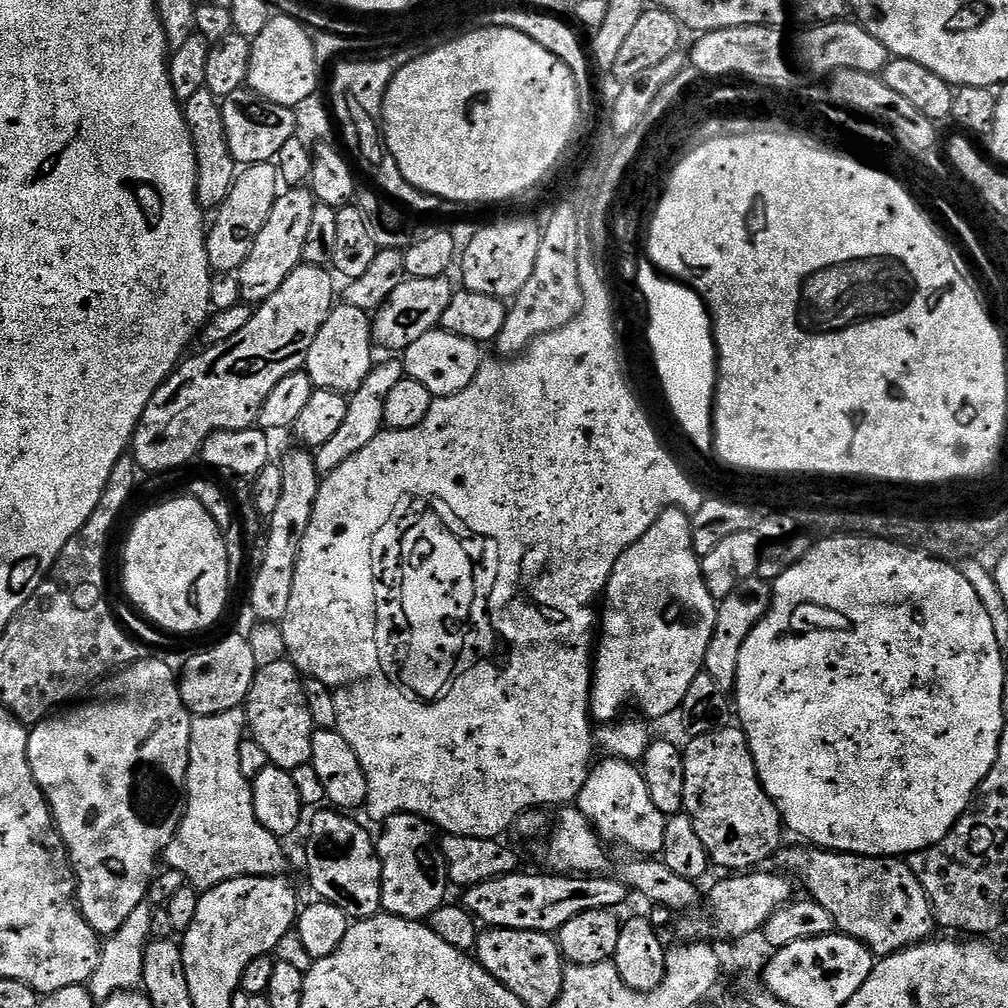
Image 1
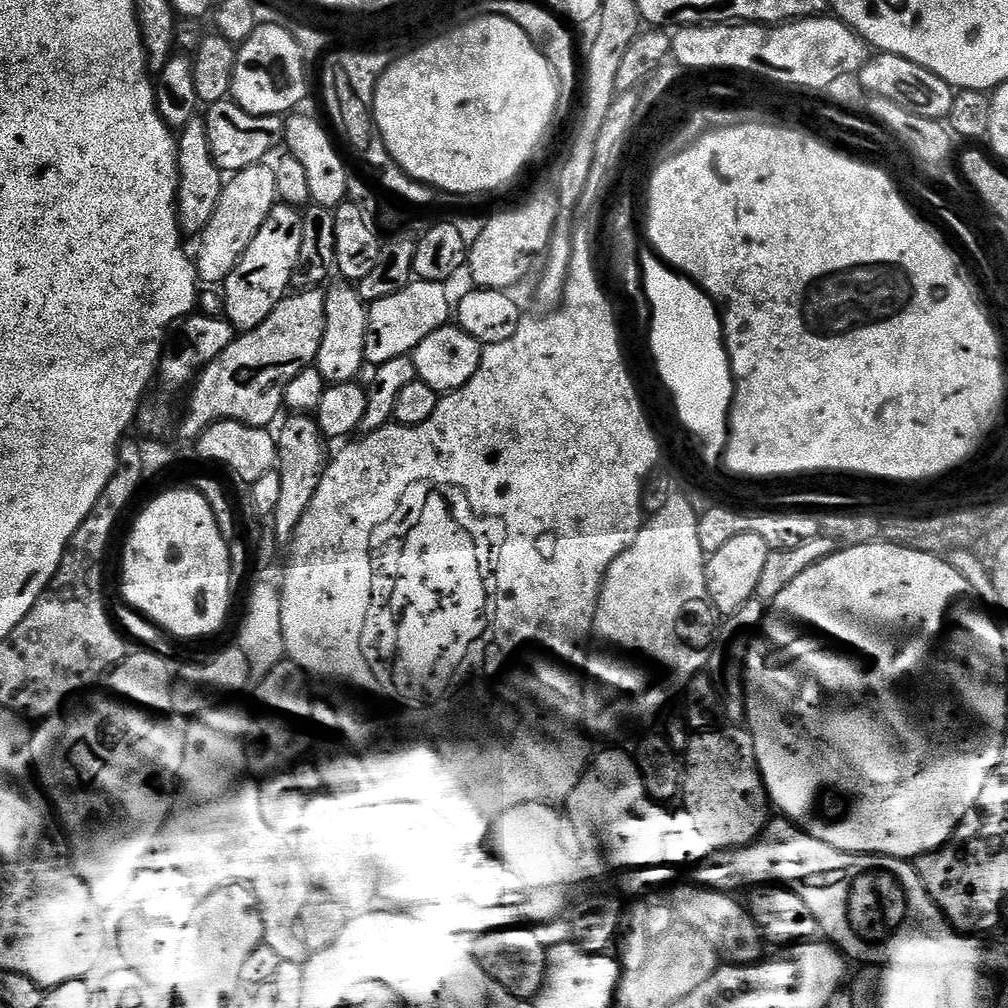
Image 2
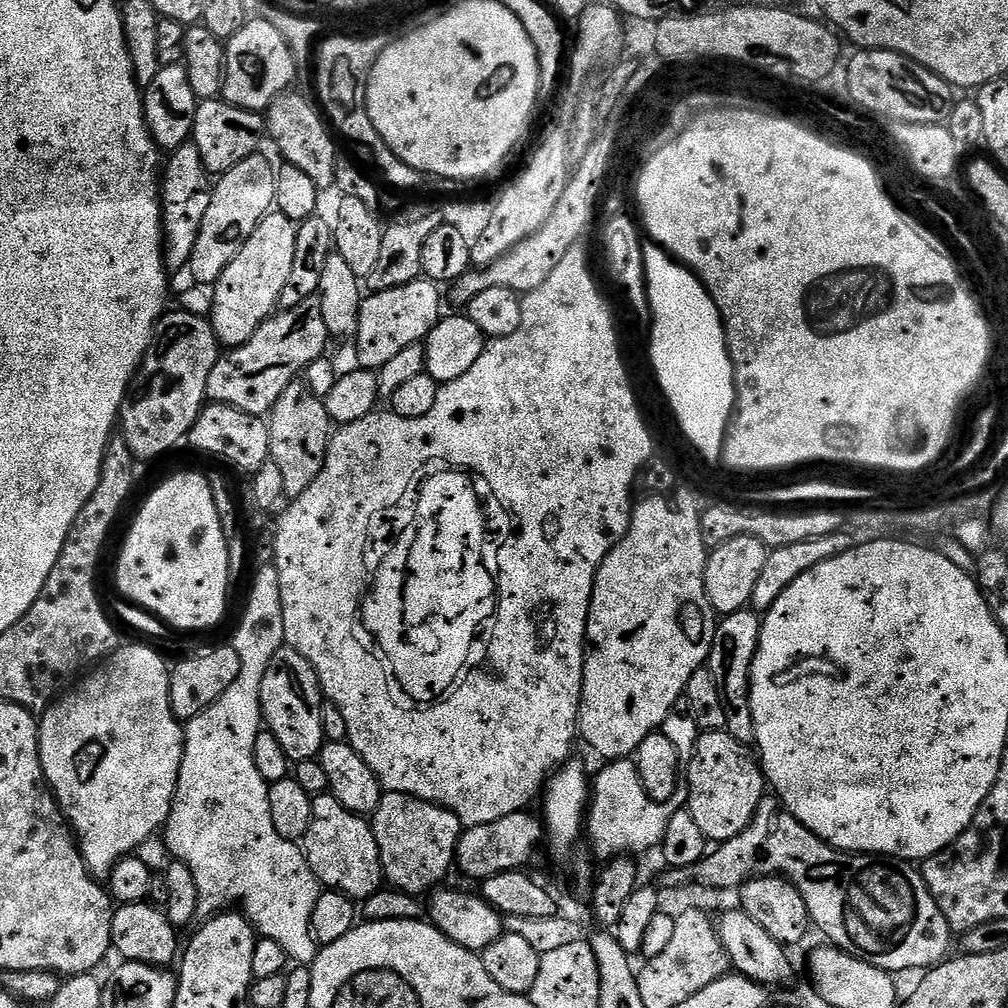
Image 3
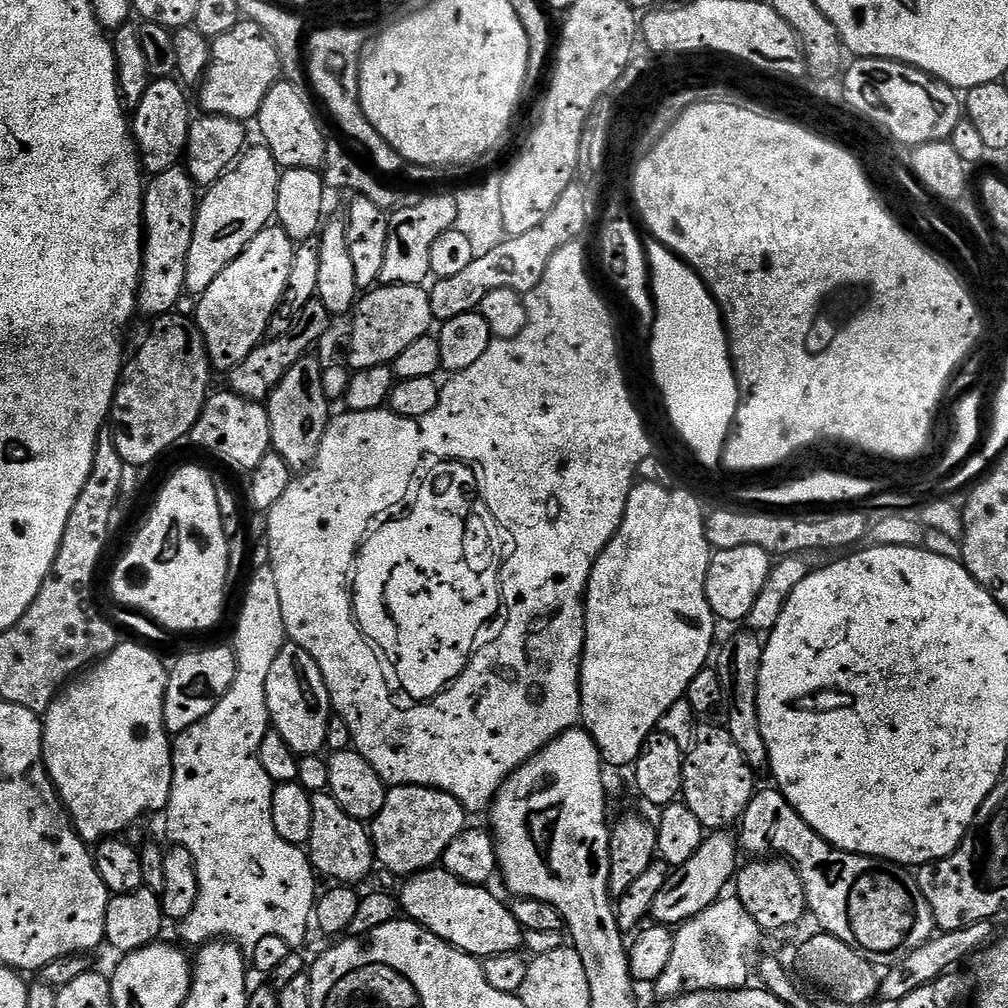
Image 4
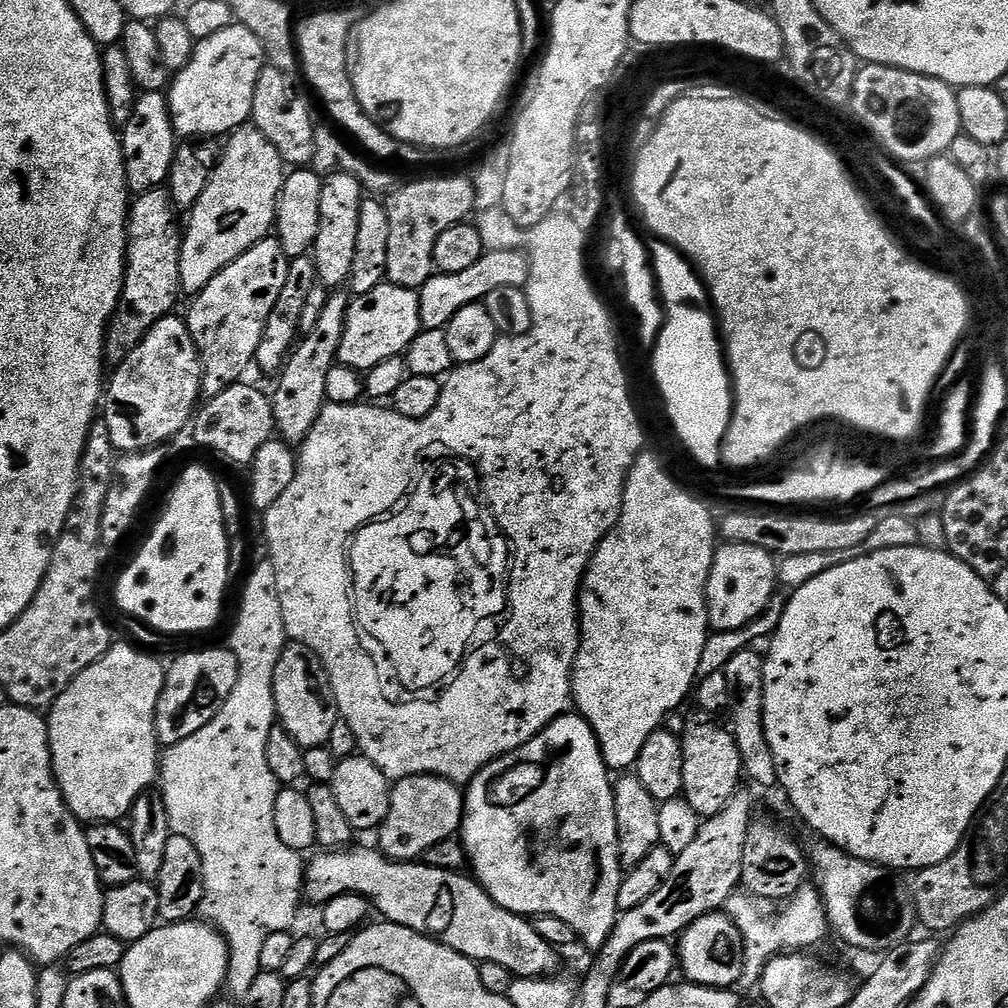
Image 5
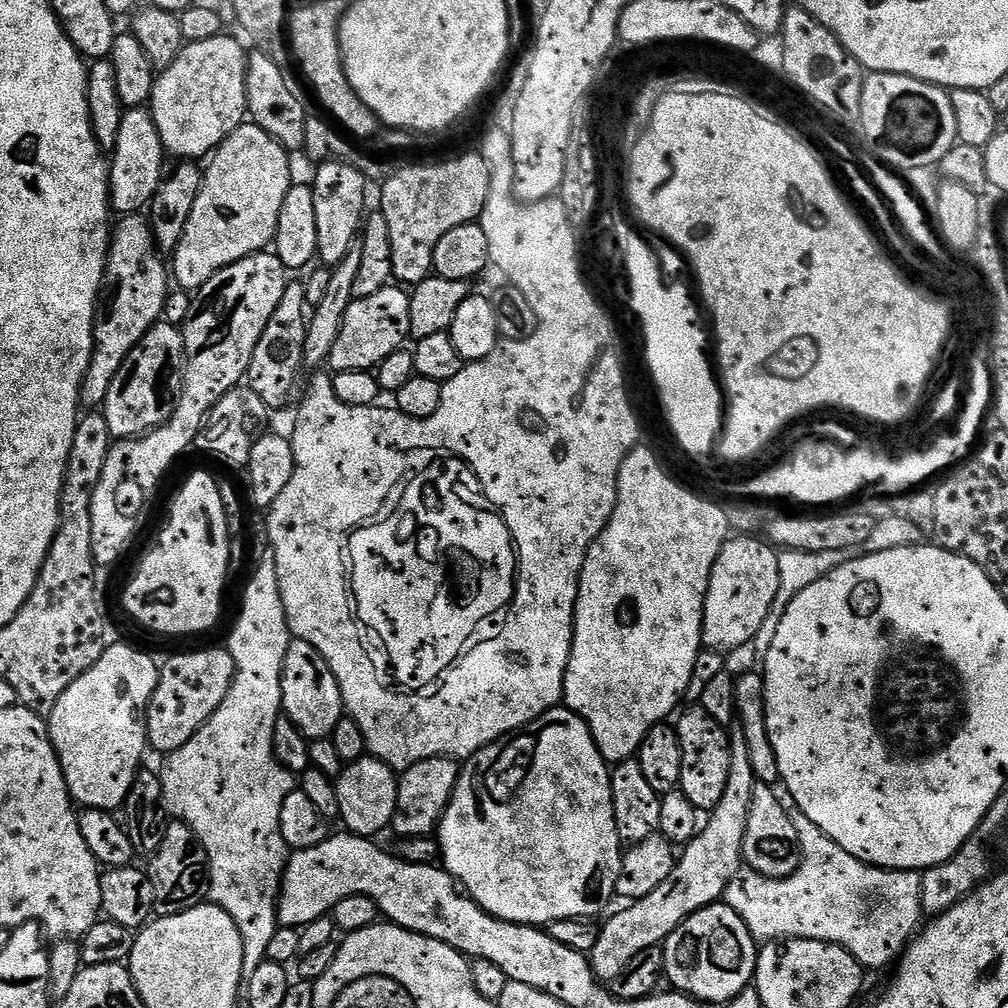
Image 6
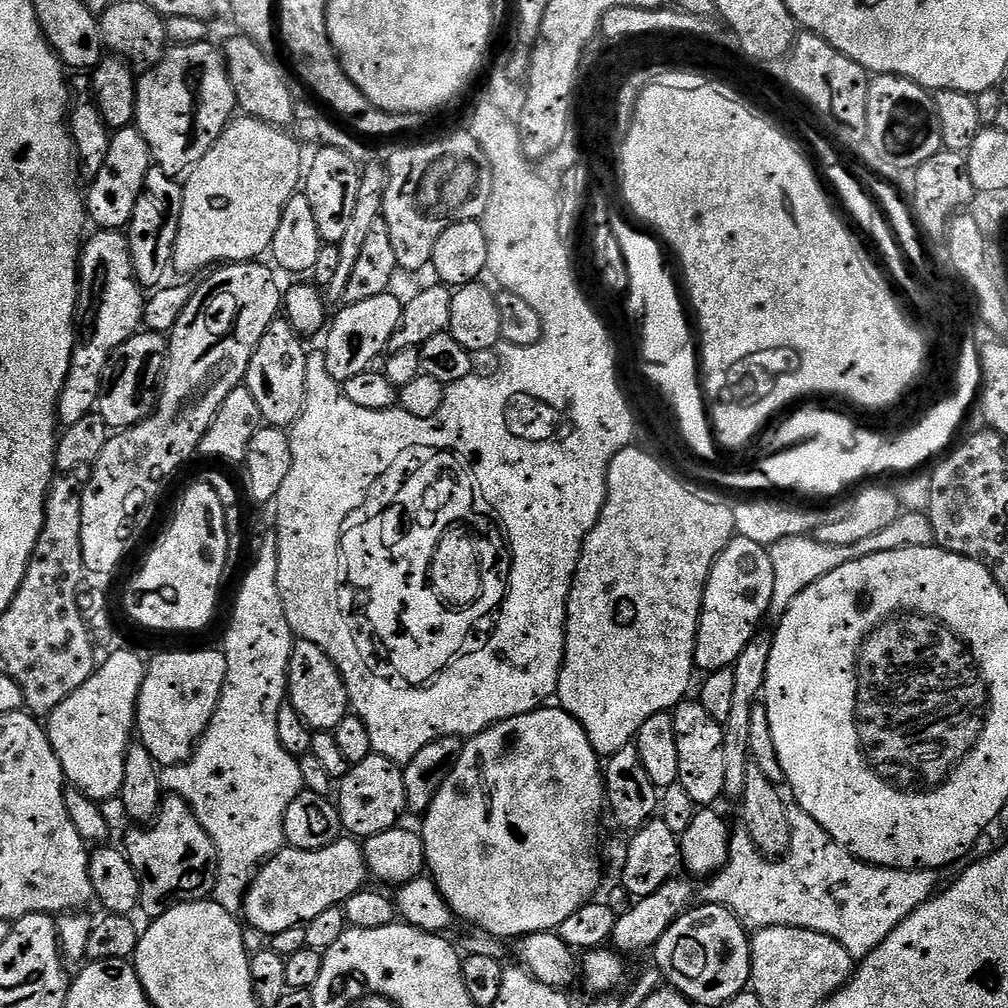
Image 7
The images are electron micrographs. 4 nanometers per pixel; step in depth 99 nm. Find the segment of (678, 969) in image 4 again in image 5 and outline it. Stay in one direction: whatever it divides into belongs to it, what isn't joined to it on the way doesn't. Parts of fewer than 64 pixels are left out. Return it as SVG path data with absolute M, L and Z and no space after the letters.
M805 886L800 888L792 895L791 900L783 905L781 912L772 912L767 916L763 912L761 905L754 902L753 897L748 894L734 894L728 900L726 912L733 923L736 924L737 930L744 943L744 962L742 968L741 983L744 985L755 987L759 983L760 975L764 972L764 966L774 956L779 956L793 950L812 950L812 947L823 938L829 935L830 925L828 923L828 915L824 909L824 899L821 898L819 891L815 887Z

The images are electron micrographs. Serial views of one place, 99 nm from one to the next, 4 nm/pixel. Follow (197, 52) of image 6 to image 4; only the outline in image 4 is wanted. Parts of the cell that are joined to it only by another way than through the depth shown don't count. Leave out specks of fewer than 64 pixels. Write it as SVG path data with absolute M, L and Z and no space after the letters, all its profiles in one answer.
M241 19L240 24L234 26L234 30L230 30L230 34L222 34L217 40L212 41L212 65L204 75L204 83L198 88L200 104L204 107L201 109L214 116L229 116L235 120L251 121L251 116L252 119L259 117L260 107L266 94L273 88L276 81L281 79L281 76L280 55L273 46L272 39L252 20Z

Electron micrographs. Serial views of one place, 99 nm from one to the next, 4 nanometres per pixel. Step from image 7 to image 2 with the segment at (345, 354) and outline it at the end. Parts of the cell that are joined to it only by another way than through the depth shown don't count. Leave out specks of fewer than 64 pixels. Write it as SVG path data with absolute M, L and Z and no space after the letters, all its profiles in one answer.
M413 279L398 294L390 298L374 300L368 304L368 325L366 326L366 346L364 359L375 366L390 362L390 358L409 355L434 330L445 327L454 312L454 304L448 301L447 287L438 282Z

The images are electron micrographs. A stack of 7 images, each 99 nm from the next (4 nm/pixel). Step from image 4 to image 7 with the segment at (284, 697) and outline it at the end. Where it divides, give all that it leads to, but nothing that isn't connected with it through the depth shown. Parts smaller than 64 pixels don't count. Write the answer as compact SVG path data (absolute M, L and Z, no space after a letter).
M297 639L292 646L290 666L288 667L287 699L298 710L308 727L317 732L331 732L350 714L348 688L334 662L322 650L322 646L314 646L314 642Z

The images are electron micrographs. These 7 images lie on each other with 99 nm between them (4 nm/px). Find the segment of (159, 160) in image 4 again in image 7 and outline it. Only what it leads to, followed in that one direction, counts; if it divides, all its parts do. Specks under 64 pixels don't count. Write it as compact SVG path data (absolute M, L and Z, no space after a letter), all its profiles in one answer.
M135 126L118 128L112 132L110 150L106 154L106 162L102 162L102 170L86 188L86 216L96 223L97 229L127 229L130 218L134 214L134 206L138 202L138 194L142 194L142 186L146 182L146 174L153 167L152 153L148 150L146 138Z

